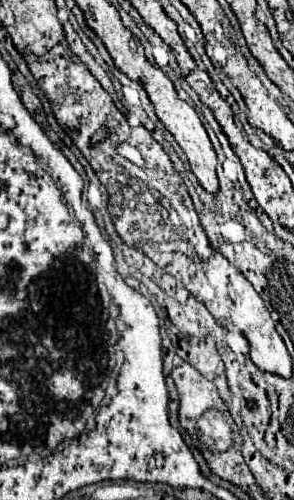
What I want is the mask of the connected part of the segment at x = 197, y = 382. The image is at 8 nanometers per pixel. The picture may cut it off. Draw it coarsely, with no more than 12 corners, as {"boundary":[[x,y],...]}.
{"boundary":[[189,363],[171,371],[179,425],[195,437],[207,409],[227,407],[217,387]]}

